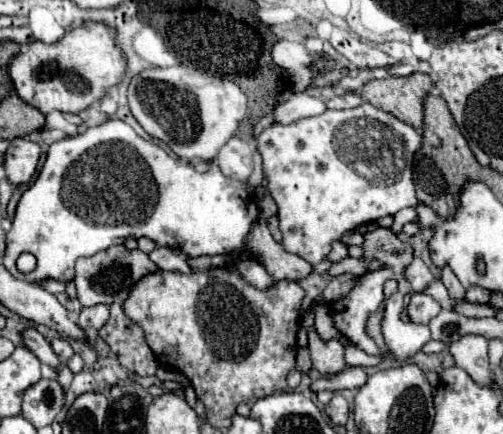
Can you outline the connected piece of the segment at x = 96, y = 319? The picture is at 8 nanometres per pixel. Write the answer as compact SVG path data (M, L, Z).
M107 305L85 307L79 315L79 327L89 331L89 333L99 331L107 321L109 321L109 307Z

